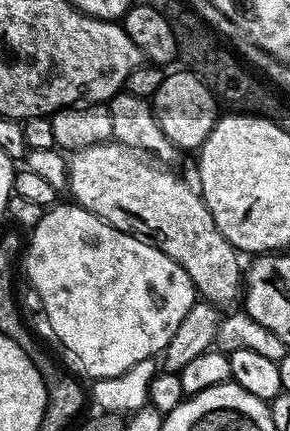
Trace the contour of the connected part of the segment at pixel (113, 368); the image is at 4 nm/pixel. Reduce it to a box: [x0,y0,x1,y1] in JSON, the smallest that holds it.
[27,203,197,378]

